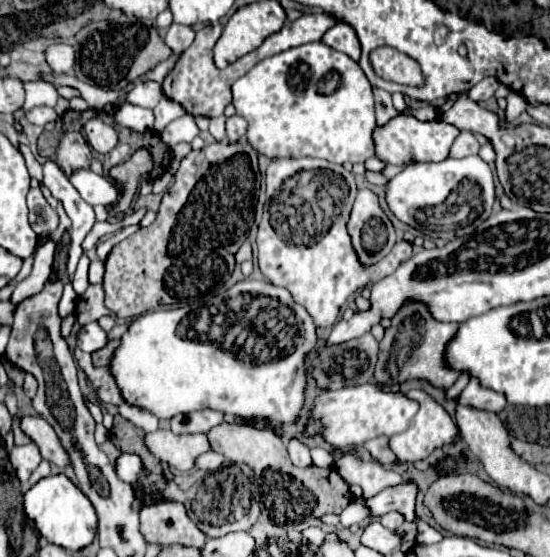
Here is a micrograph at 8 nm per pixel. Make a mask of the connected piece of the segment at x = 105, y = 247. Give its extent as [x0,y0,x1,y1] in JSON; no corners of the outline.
[96,225,139,262]

